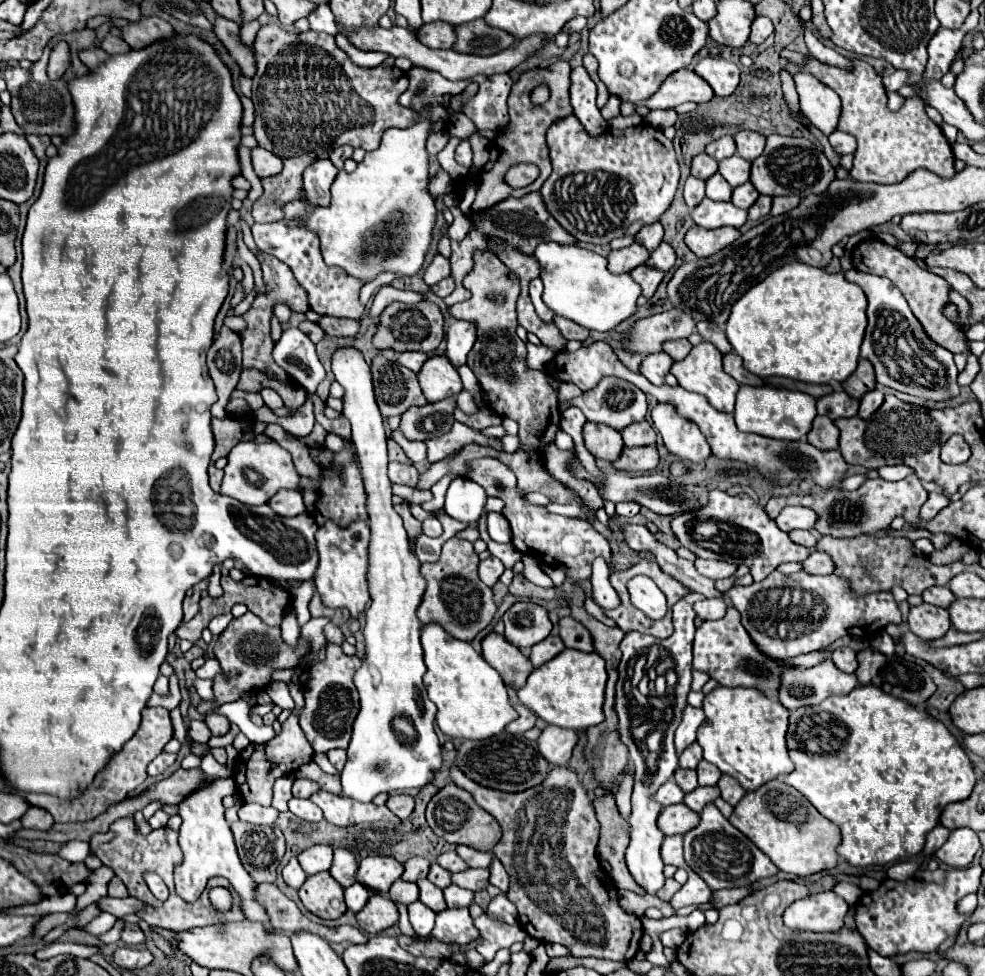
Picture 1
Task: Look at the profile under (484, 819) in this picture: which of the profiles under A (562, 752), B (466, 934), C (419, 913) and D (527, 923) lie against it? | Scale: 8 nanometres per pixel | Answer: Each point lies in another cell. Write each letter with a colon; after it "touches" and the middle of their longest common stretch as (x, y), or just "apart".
A: apart
B: apart
C: apart
D: touches (481, 807)

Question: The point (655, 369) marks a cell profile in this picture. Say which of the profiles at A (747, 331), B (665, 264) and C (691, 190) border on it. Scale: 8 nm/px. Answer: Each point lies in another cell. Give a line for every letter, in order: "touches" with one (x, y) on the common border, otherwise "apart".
A: apart
B: apart
C: apart

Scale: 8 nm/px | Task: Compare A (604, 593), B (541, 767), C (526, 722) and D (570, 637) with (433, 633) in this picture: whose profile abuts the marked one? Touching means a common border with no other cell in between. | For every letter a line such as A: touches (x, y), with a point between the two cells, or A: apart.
A: apart
B: touches (482, 739)
C: touches (515, 718)
D: apart

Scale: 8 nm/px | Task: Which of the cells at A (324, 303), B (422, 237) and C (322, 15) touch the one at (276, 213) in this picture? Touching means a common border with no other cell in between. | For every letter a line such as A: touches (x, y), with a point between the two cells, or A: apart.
A: touches (269, 222)
B: touches (397, 127)
C: touches (322, 31)

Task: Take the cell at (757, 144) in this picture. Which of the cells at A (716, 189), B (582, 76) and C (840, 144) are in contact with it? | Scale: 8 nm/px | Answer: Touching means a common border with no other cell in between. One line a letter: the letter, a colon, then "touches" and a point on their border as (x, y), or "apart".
A: apart
B: apart
C: apart

